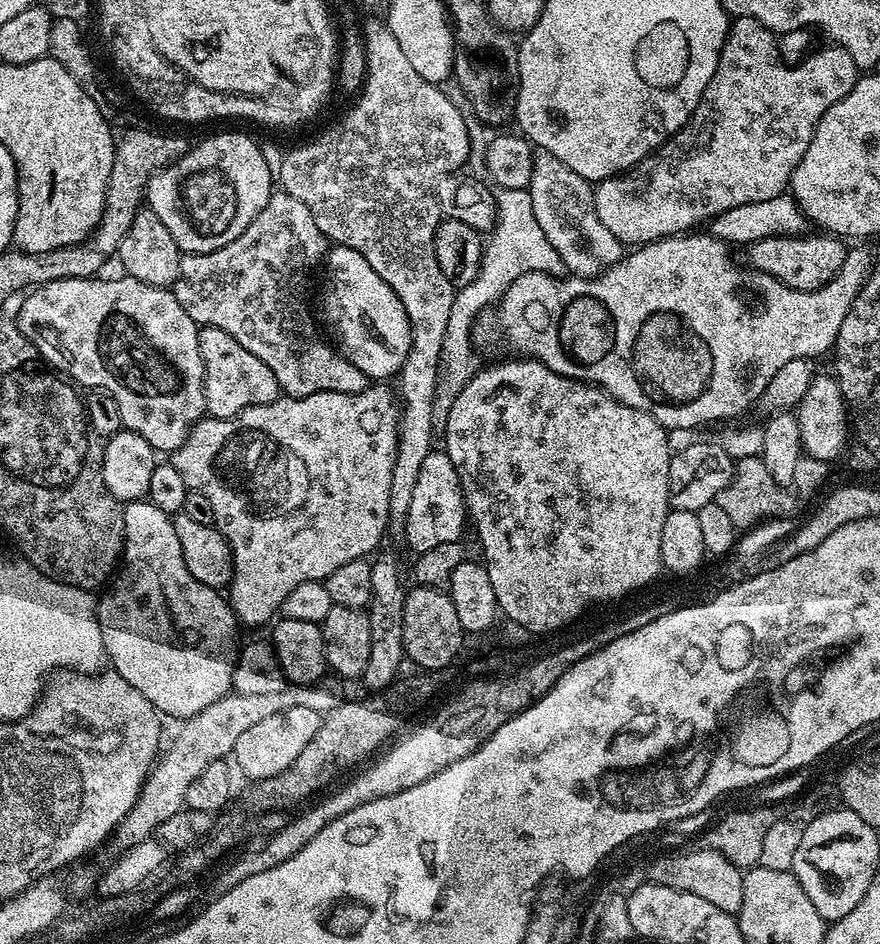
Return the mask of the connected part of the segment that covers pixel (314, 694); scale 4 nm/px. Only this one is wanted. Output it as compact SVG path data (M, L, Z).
M286 686L271 694L242 694L233 691L218 702L206 706L206 710L187 717L181 723L184 725L177 730L176 737L169 744L167 741L166 747L159 753L134 806L120 819L120 825L114 833L114 841L120 850L130 849L149 839L171 815L178 814L185 807L184 799L190 782L211 763L231 757L238 738L242 738L243 732L250 730L250 726L262 722L262 718L274 718L274 714L282 714L298 706L306 706L306 710L321 714L327 714L331 708L335 708L338 703L335 690L320 687Z

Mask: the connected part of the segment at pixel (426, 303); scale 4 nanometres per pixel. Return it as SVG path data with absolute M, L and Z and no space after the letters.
M383 19L368 20L364 24L364 68L368 71L368 77L364 80L364 89L356 105L337 124L330 125L313 140L297 148L288 148L283 153L278 184L283 191L298 198L298 202L302 202L310 214L314 214L318 230L322 230L322 234L333 245L358 250L358 254L370 262L370 266L387 282L390 290L398 294L408 315L412 327L412 345L398 373L398 396L402 401L402 411L394 474L390 474L388 511L388 532L400 534L410 514L410 497L418 482L418 469L422 467L426 454L434 448L432 403L436 382L440 378L442 338L446 334L446 322L449 321L450 308L457 293L450 278L442 274L442 266L438 266L438 258L434 254L434 238L442 219L440 201L434 189L443 176L459 173L469 163L471 148L466 122L463 121L458 104L443 92L443 87L426 82L426 78L422 78L422 74L410 66L406 54L402 54L402 46L398 46L398 38L394 38Z

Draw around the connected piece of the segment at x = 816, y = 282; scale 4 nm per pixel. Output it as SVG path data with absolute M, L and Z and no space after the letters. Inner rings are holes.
M832 234L824 236L771 236L765 240L757 240L751 245L751 265L761 268L766 274L778 278L786 286L803 292L813 292L825 288L840 273L849 249L844 248L845 241Z

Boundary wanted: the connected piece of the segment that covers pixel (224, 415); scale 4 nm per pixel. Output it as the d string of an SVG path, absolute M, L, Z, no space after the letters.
M201 327L200 353L204 363L204 406L209 417L229 420L250 406L280 399L282 393L278 378L274 378L274 370L270 370L262 358L254 358L254 354L250 354L242 342L226 334L226 330Z

